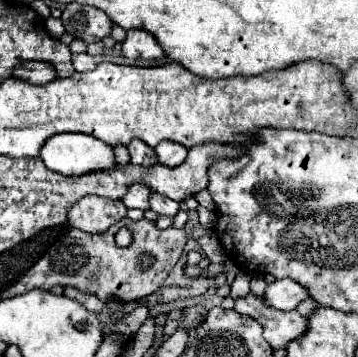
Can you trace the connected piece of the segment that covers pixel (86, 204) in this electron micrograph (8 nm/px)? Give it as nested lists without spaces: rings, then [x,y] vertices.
[[[85,196],[69,210],[69,224],[91,232],[101,234],[121,218],[125,218],[127,208],[121,200],[111,200],[103,196]]]

